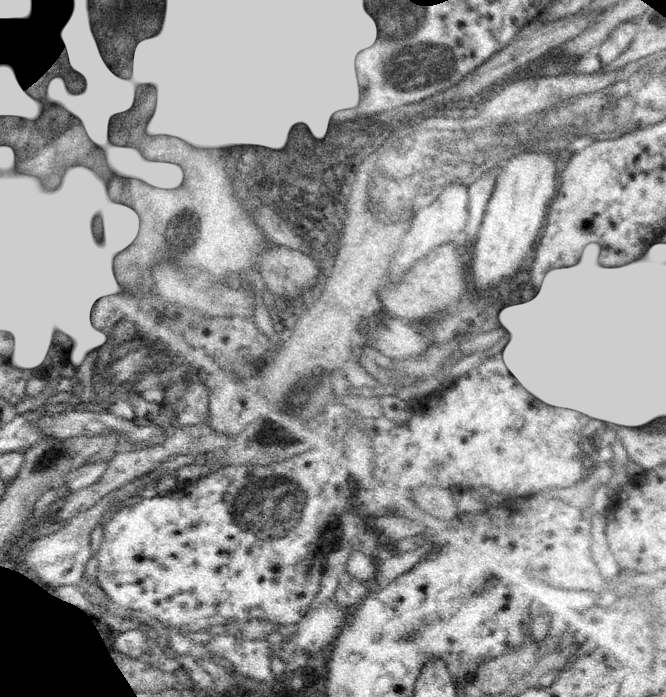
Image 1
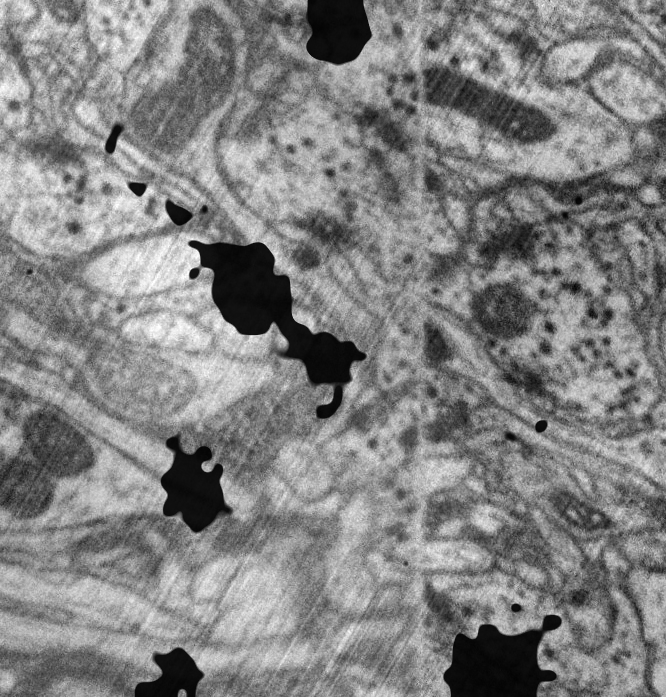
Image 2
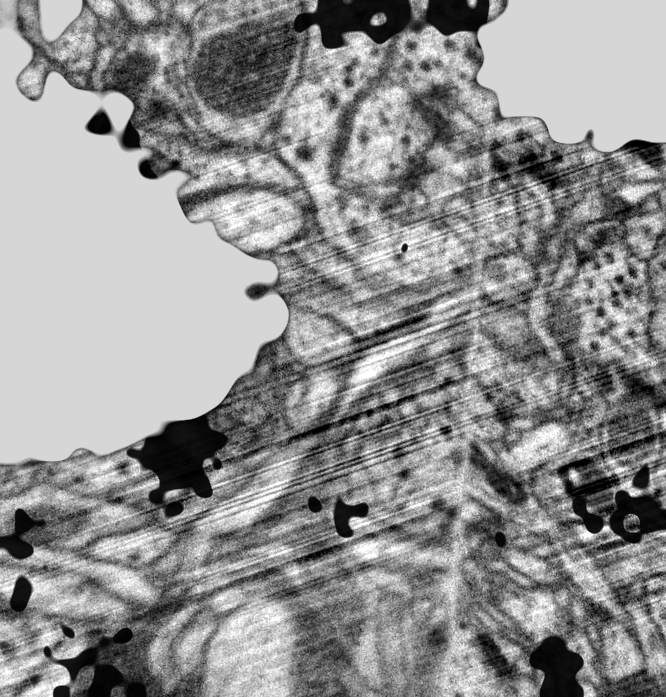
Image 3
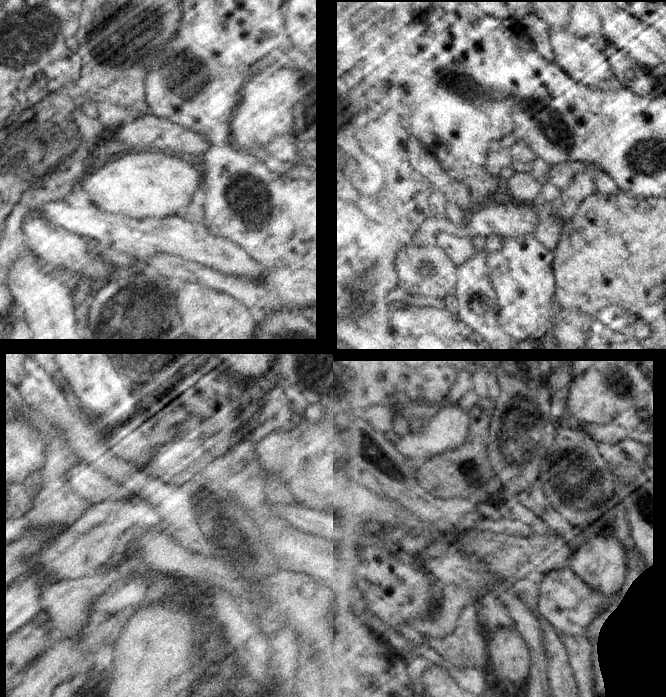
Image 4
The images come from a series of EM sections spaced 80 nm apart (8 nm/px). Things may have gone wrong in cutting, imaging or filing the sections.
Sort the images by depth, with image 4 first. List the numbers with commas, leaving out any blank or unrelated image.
4, 3, 2, 1

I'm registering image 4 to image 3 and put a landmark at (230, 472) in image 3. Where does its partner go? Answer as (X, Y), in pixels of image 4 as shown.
(139, 460)

